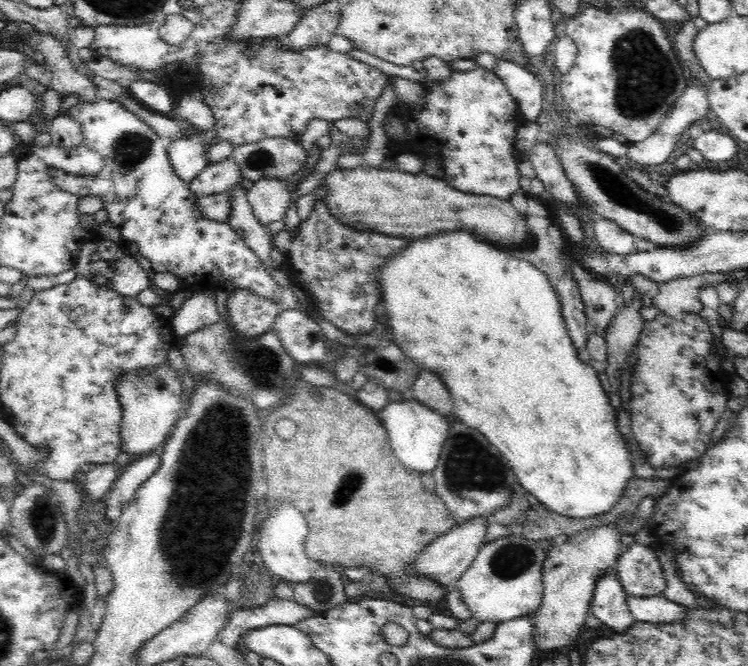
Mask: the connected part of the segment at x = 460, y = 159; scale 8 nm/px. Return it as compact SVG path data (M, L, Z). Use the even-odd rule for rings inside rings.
M476 65L473 70L465 72L454 71L447 81L424 86L425 101L422 106L397 106L400 118L406 127L408 136L404 143L389 144L390 157L399 151L412 151L419 156L435 152L444 164L445 176L442 178L449 186L458 191L473 195L486 195L509 199L520 193L520 174L518 162L522 158L516 151L517 128L521 124L521 112L518 110L515 98L509 93L503 80L494 72Z

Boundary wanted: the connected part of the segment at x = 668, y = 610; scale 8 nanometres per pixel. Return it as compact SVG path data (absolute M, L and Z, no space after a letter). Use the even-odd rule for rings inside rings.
M628 595L628 607L636 622L672 623L686 620L688 608L667 600L663 595L638 597Z

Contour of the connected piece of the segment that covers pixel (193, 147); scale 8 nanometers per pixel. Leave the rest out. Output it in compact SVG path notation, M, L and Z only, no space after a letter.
M186 130L186 138L174 140L167 150L175 174L188 184L208 166L207 142L190 130Z

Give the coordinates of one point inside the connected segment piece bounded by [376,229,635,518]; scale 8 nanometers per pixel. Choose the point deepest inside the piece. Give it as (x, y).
(492, 327)

